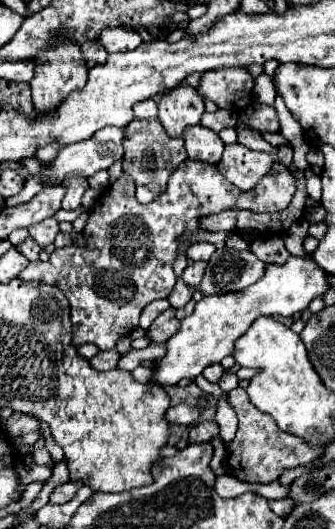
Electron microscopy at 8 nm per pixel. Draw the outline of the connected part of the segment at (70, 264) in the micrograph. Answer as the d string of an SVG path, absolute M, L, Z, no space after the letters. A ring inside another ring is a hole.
M186 160L180 164L174 174L168 180L168 188L158 198L152 200L150 204L140 204L134 196L134 180L126 174L120 176L118 182L114 182L100 198L100 202L94 206L94 212L90 214L86 226L84 226L84 240L86 246L76 248L56 248L46 262L36 260L30 262L18 278L24 282L44 282L58 286L64 296L70 302L70 318L72 318L72 344L78 348L82 344L94 344L100 350L112 350L116 348L116 342L122 336L128 336L136 326L138 326L138 316L144 310L146 304L158 298L168 298L174 284L176 284L176 274L172 270L172 264L176 260L176 250L178 250L178 238L184 232L196 232L200 230L198 222L202 216L222 212L222 210L252 210L252 212L280 212L286 208L296 192L296 180L292 172L276 162L272 170L258 182L256 188L250 192L238 190L234 184L230 184L214 164L202 164L198 160ZM88 250L98 250L98 256L94 264L84 262L84 252Z

